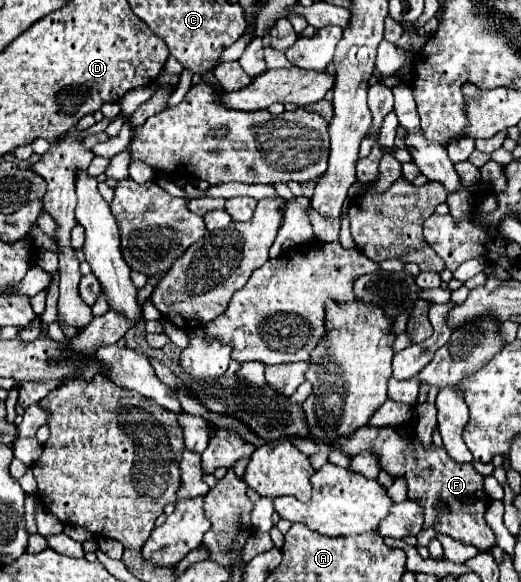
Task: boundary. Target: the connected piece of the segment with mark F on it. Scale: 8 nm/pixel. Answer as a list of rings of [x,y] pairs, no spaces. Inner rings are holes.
[[[369,424],[357,428],[351,436],[337,436],[331,444],[349,456],[357,456],[365,450],[371,450],[377,456],[381,470],[385,470],[393,480],[405,478],[407,500],[415,500],[423,506],[423,530],[433,528],[455,540],[475,546],[479,552],[489,552],[493,546],[497,546],[497,538],[485,522],[489,496],[483,488],[483,476],[471,464],[455,462],[445,452],[445,448],[425,448],[417,436],[403,438],[397,426],[373,428]],[[437,506],[441,506],[441,510],[437,510]]]

